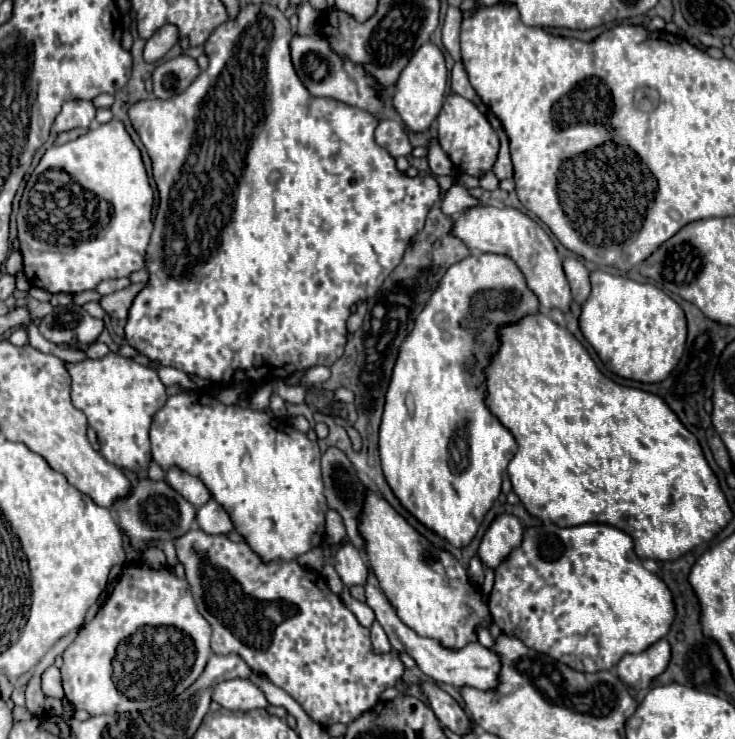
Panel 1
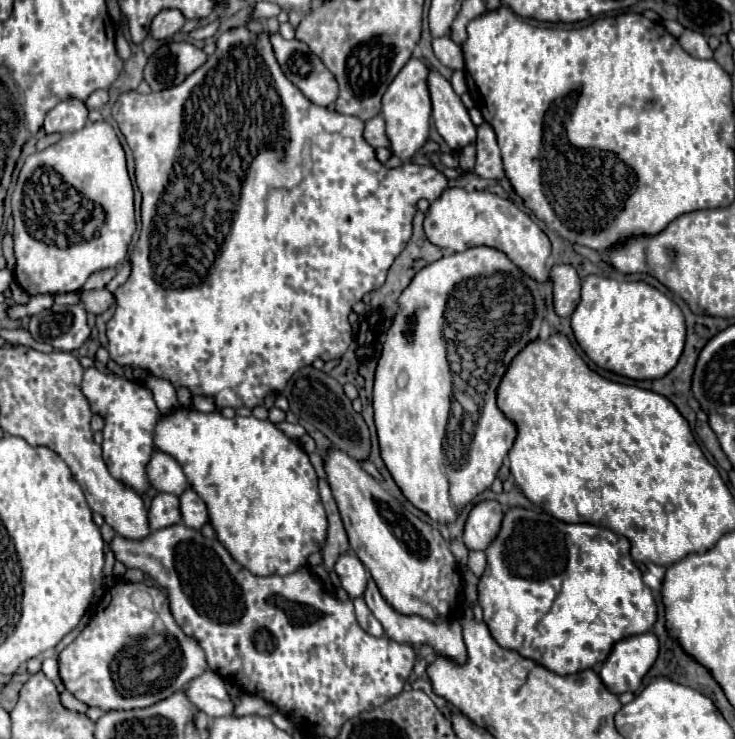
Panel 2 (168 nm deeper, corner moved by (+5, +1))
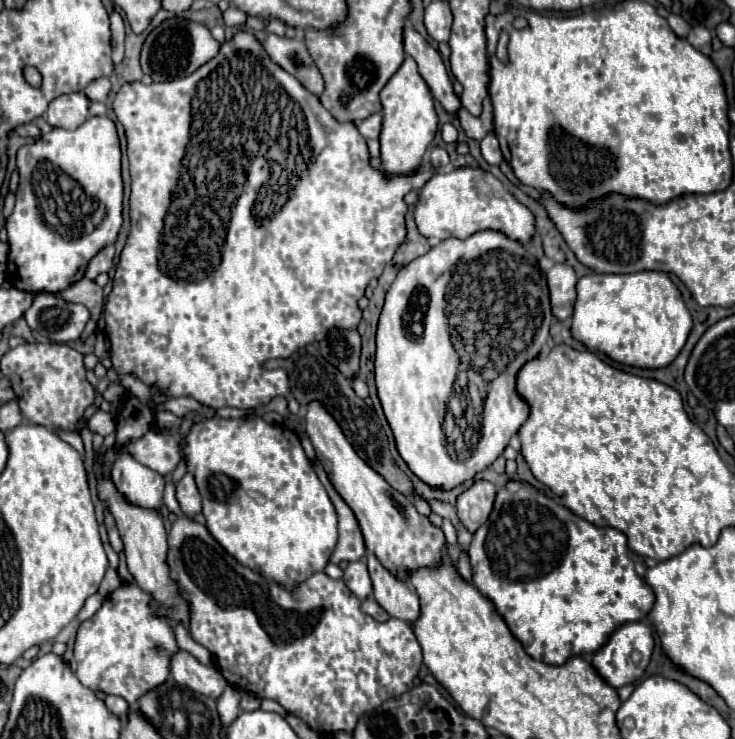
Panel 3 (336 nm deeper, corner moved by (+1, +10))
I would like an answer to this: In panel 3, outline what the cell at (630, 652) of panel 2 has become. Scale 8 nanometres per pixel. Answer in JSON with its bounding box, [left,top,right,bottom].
[593,622,653,688]

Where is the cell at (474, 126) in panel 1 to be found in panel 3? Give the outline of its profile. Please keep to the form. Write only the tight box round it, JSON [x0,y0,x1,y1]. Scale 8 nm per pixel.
[403,26,461,112]

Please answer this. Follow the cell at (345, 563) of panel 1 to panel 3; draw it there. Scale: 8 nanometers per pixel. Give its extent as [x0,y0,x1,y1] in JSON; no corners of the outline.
[343,560,373,600]

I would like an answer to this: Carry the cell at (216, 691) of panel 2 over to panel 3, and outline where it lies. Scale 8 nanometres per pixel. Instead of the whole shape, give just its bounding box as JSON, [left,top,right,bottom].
[169,650,227,700]

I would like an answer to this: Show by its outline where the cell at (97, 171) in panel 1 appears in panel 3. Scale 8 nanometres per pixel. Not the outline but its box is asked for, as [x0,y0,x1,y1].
[5,116,123,294]

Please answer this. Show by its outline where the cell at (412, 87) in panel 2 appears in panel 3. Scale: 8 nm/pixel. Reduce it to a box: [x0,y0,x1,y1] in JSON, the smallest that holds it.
[381,56,437,178]

